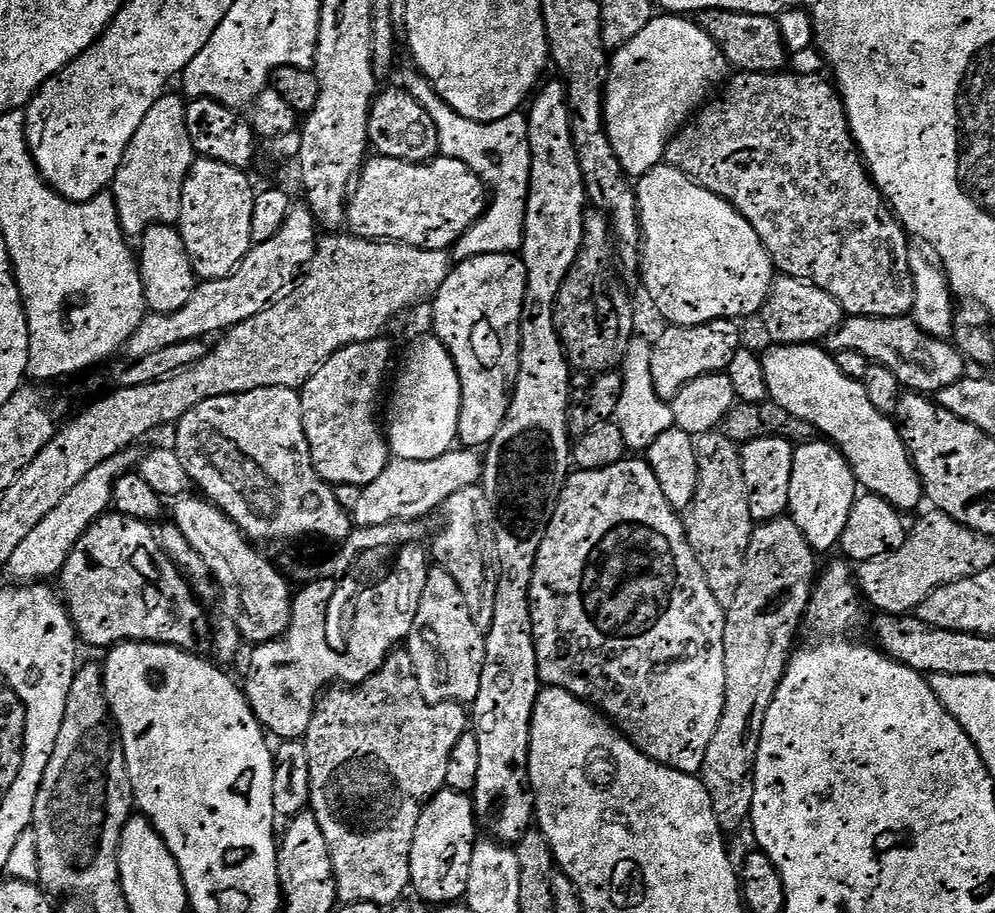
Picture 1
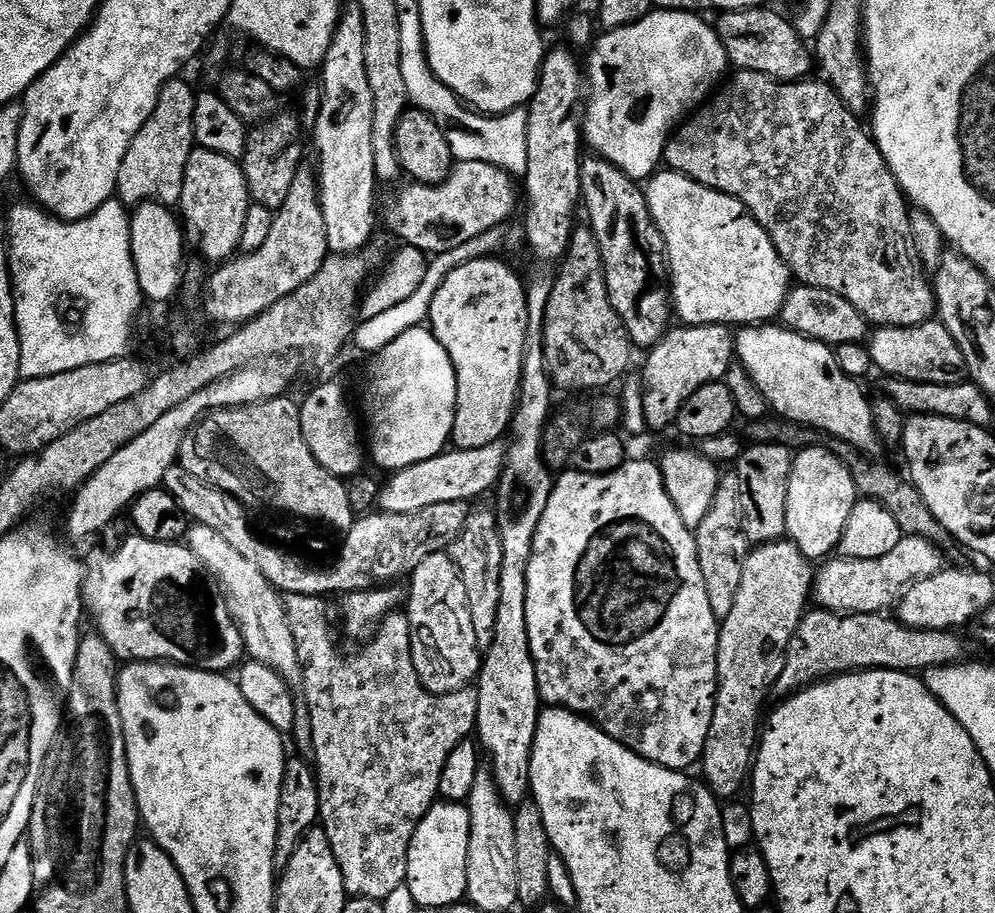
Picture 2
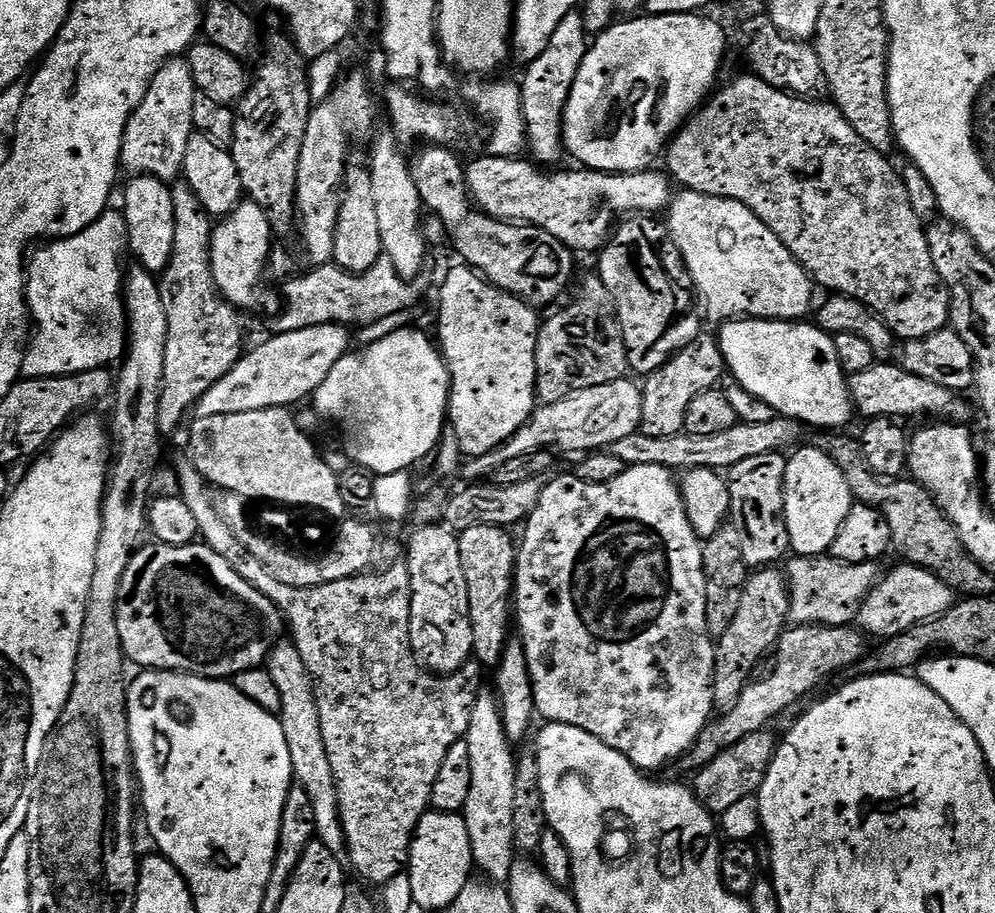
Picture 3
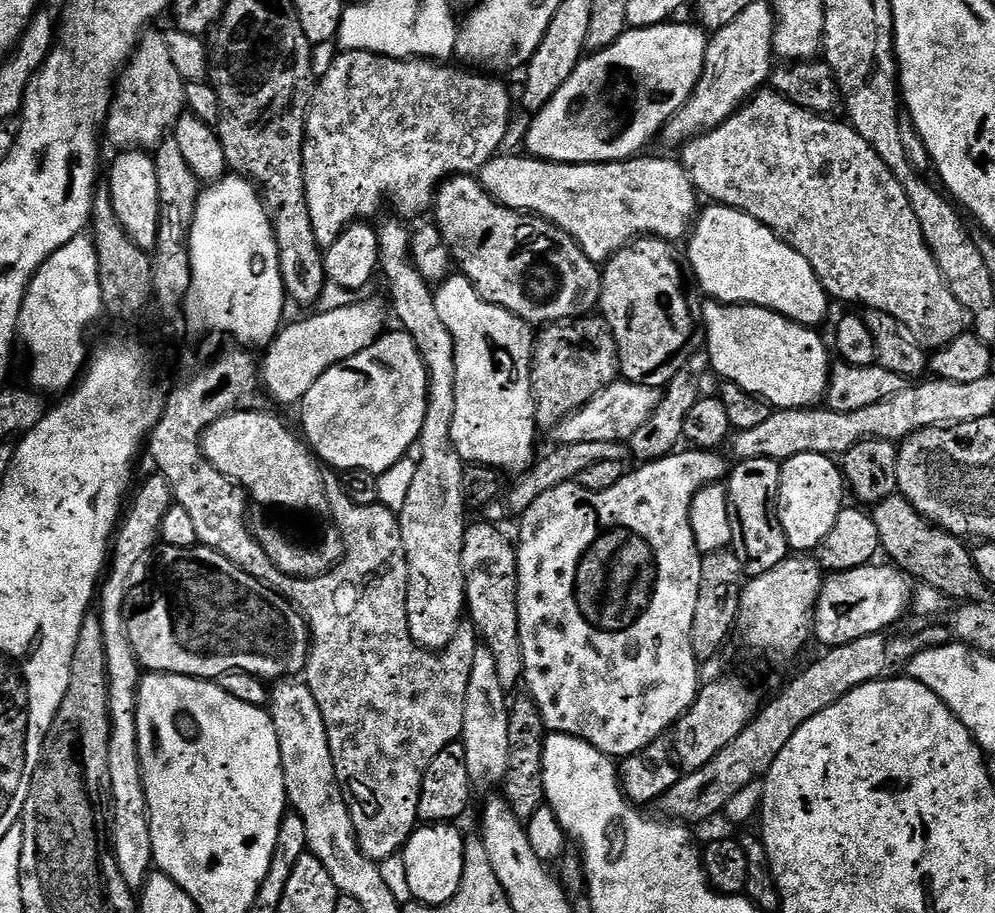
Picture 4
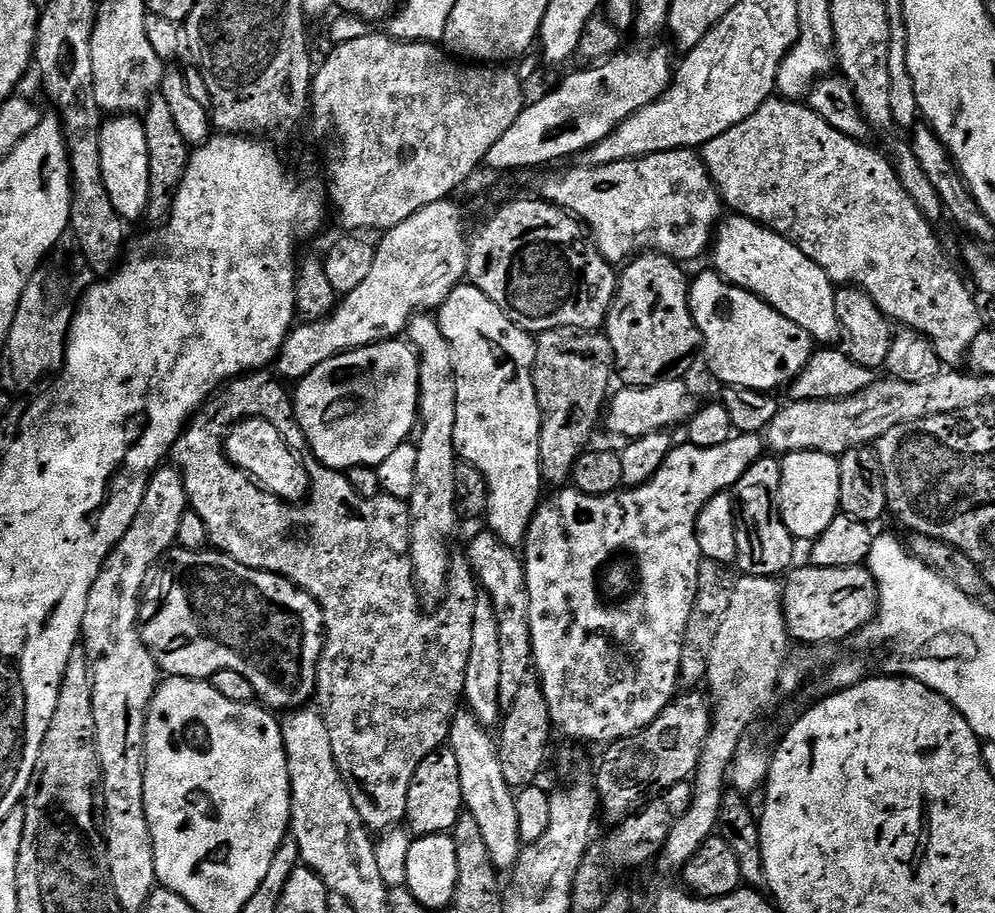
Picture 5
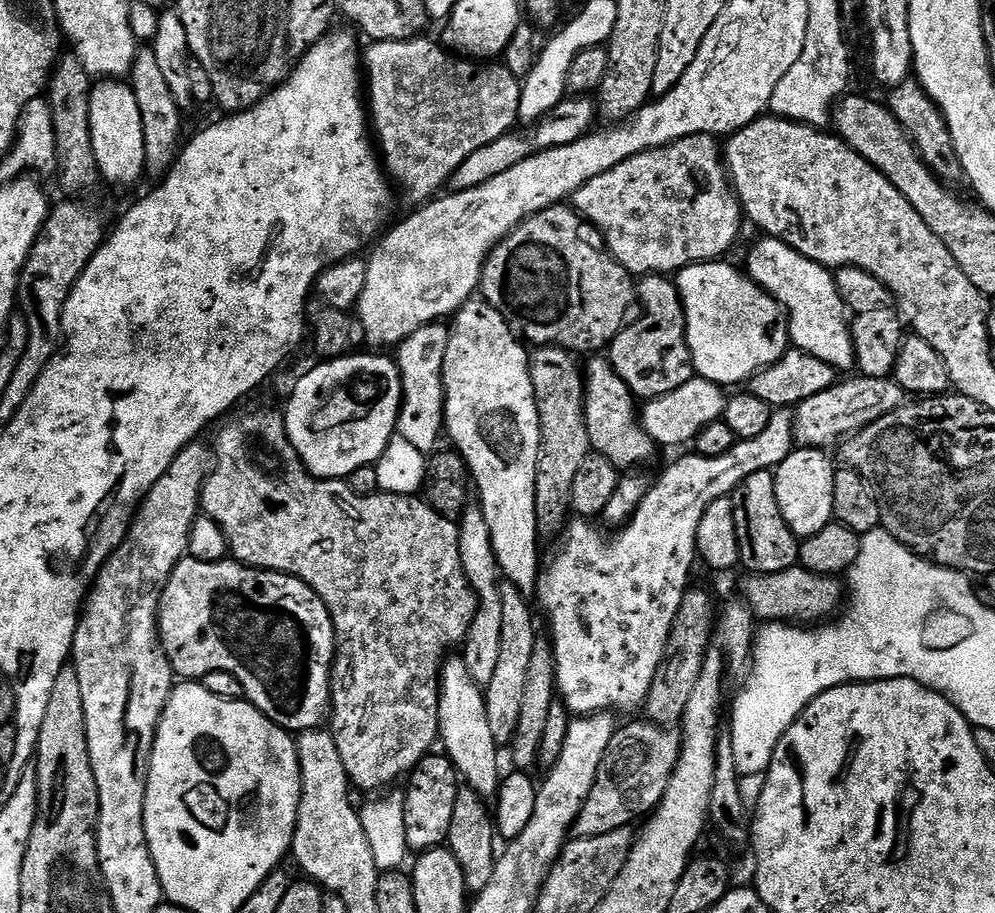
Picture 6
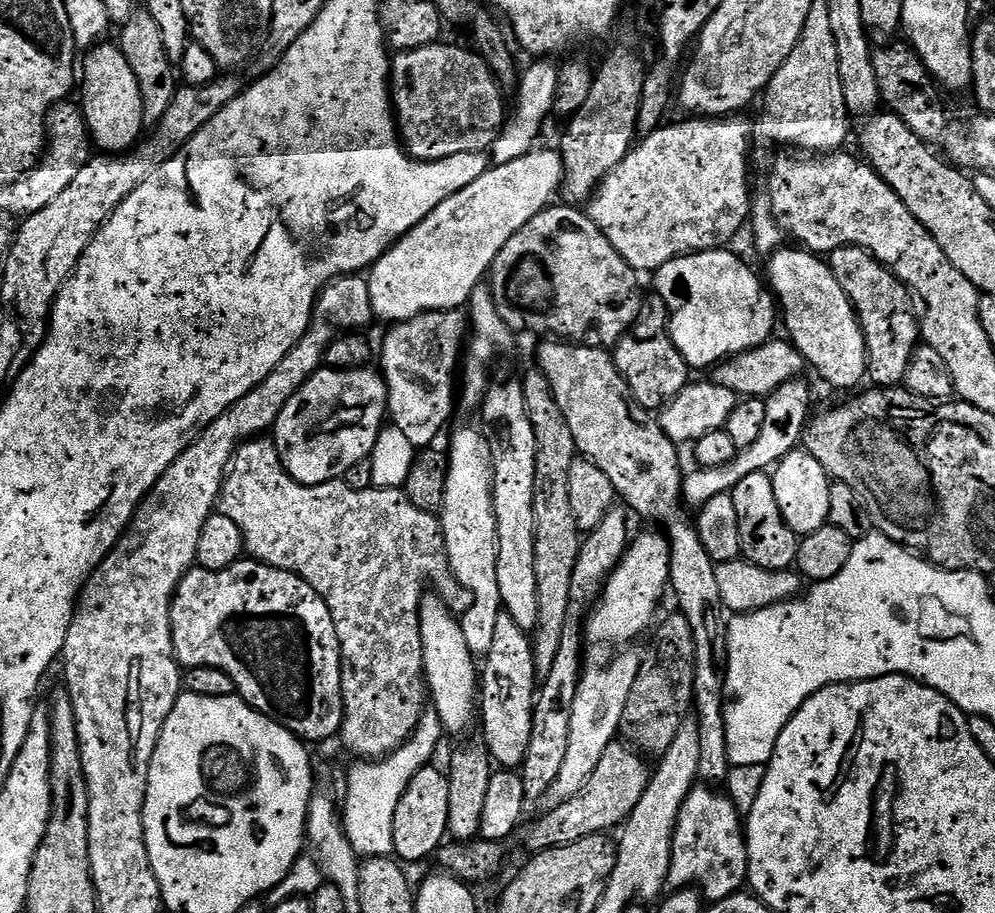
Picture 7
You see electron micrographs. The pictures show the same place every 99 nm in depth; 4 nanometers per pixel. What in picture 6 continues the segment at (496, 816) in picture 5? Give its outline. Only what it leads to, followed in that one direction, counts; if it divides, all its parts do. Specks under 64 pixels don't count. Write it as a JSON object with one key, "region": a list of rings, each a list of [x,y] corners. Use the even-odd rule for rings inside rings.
{"region":[[[452,655],[445,659],[440,669],[438,740],[441,745],[444,743],[443,751],[456,767],[459,779],[473,792],[485,798],[492,798],[499,793],[502,771],[500,772],[500,756],[496,753],[498,745],[494,733],[490,731],[490,722],[486,718],[484,688],[476,684],[470,676],[466,662],[459,655]]]}

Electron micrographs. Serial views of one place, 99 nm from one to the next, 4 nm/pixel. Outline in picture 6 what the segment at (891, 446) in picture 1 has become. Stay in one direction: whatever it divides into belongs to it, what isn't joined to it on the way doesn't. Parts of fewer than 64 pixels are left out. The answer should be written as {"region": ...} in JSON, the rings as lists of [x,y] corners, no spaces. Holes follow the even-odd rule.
{"region":[[[705,262],[702,264],[691,264],[685,268],[681,268],[675,273],[676,289],[680,292],[680,300],[684,303],[684,321],[688,327],[688,345],[690,346],[690,354],[692,355],[692,366],[695,375],[702,380],[709,380],[721,386],[729,386],[728,384],[740,384],[751,381],[752,377],[757,376],[763,368],[770,367],[774,362],[778,362],[784,355],[790,351],[790,337],[788,335],[788,322],[786,313],[780,304],[768,293],[767,290],[761,288],[760,285],[752,281],[752,277],[740,272],[732,264],[724,264],[725,262]]]}

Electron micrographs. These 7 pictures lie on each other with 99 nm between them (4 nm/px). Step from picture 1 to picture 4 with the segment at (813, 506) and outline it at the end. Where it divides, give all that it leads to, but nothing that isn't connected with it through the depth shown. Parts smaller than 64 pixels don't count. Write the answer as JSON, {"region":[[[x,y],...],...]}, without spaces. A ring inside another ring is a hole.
{"region":[[[798,454],[780,466],[778,518],[788,539],[789,549],[796,554],[808,554],[830,534],[838,514],[846,507],[846,481],[837,461],[822,454]]]}

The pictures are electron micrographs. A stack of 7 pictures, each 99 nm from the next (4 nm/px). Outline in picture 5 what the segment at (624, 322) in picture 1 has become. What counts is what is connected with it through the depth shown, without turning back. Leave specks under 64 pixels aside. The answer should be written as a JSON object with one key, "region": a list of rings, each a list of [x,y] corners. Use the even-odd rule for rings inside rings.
{"region":[[[564,330],[543,333],[536,340],[536,357],[532,367],[532,381],[540,407],[540,474],[545,481],[556,486],[564,486],[571,481],[572,471],[578,458],[584,455],[592,435],[596,432],[596,423],[601,423],[602,413],[609,399],[608,383],[614,380],[616,359],[612,353],[612,343],[607,335],[599,331],[583,334],[569,334]]]}

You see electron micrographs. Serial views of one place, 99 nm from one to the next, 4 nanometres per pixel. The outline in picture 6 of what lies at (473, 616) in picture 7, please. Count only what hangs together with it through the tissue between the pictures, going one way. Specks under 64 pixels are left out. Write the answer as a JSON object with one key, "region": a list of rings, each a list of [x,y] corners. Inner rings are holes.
{"region":[[[468,506],[460,517],[460,553],[466,578],[476,591],[476,612],[471,622],[467,638],[462,645],[460,657],[466,662],[466,668],[476,684],[487,686],[494,678],[494,669],[498,666],[502,636],[502,602],[500,585],[502,577],[496,567],[496,555],[490,538],[490,526],[486,526],[484,512],[479,506]]]}

